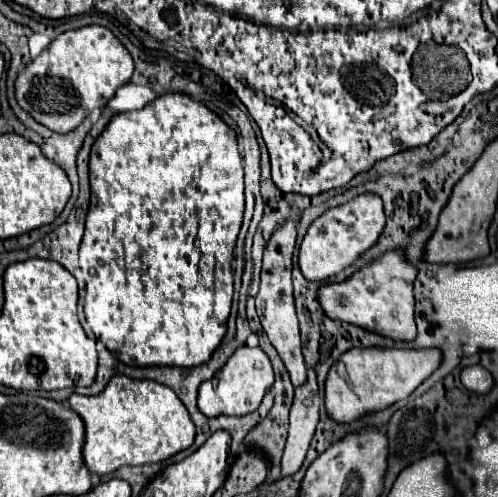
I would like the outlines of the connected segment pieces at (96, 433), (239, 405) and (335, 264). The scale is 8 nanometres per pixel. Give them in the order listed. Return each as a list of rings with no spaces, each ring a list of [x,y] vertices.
[[[114,375],[106,389],[98,395],[76,395],[68,399],[86,427],[84,463],[96,475],[106,475],[122,465],[148,465],[164,461],[194,443],[194,423],[184,403],[162,383],[138,381],[124,375]]]
[[[238,347],[228,363],[208,381],[204,381],[198,389],[198,407],[206,417],[218,415],[248,415],[258,409],[264,393],[274,383],[274,369],[268,355],[260,347]]]
[[[360,195],[342,207],[326,211],[310,225],[300,245],[298,265],[302,275],[306,277],[306,281],[320,281],[320,283],[328,281],[330,277],[338,275],[342,269],[350,267],[364,251],[376,245],[384,227],[386,227],[386,217],[378,195]]]

